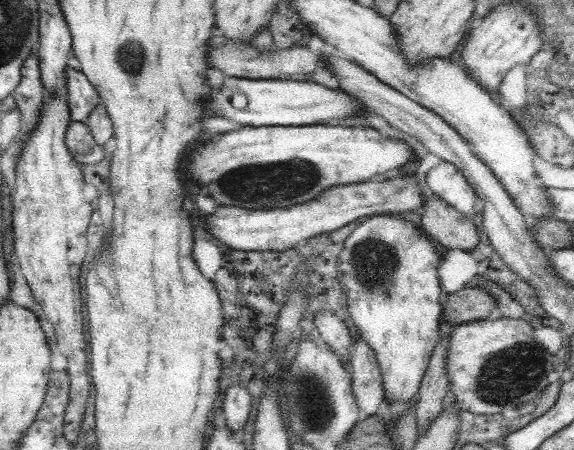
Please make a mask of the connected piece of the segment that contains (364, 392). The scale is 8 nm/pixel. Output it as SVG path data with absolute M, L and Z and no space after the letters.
M359 337L350 350L352 358L347 362L356 407L366 415L374 415L384 399L380 372L373 351Z

